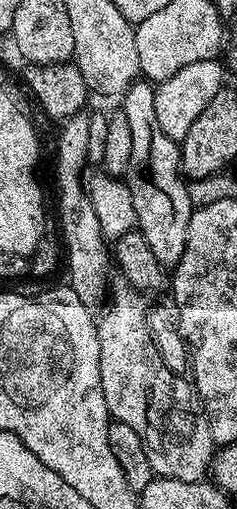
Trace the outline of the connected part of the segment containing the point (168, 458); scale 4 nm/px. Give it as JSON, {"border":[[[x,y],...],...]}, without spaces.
{"border":[[[116,281],[116,285],[114,282],[109,289],[107,310],[97,321],[105,407],[114,420],[129,423],[129,427],[141,435],[141,443],[145,447],[145,455],[149,455],[155,477],[202,481],[208,476],[217,452],[207,414],[203,411],[203,401],[186,376],[178,377],[163,362],[151,334],[151,325],[147,322],[144,294],[128,281]]]}

